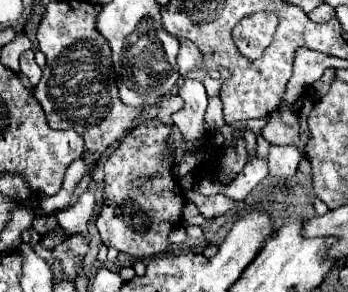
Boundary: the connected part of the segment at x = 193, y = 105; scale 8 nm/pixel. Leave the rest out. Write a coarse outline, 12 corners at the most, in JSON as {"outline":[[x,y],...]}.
{"outline":[[186,80],[178,90],[184,108],[172,116],[192,146],[208,130],[206,88]]}

